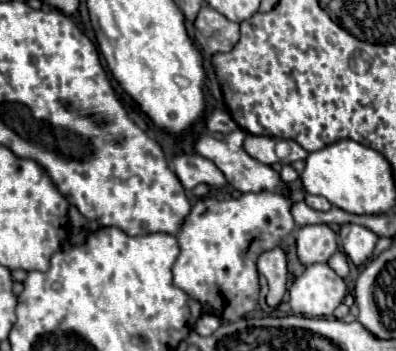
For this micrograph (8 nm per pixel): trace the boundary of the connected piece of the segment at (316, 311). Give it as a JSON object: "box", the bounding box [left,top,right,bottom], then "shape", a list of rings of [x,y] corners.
{"box":[290,264,346,318],"shape":[[[324,264],[324,270],[304,270],[290,286],[290,308],[308,318],[326,318],[346,296],[344,280]]]}

